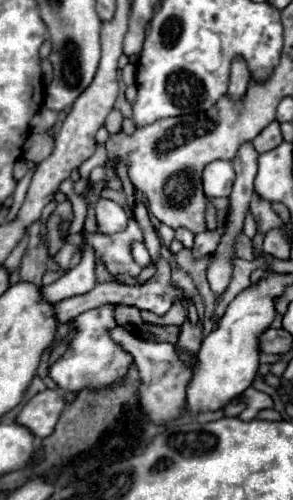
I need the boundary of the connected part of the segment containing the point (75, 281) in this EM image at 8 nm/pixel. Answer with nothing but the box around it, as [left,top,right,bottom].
[44,246,96,304]

